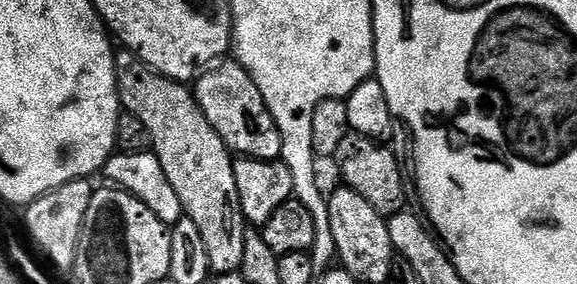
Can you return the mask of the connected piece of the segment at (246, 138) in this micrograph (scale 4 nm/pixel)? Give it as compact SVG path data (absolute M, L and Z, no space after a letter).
M237 63L225 65L203 72L193 82L194 104L231 154L252 161L277 162L282 156L282 139L276 135L270 115L266 112L266 104L262 102L260 91L254 86L241 65Z

